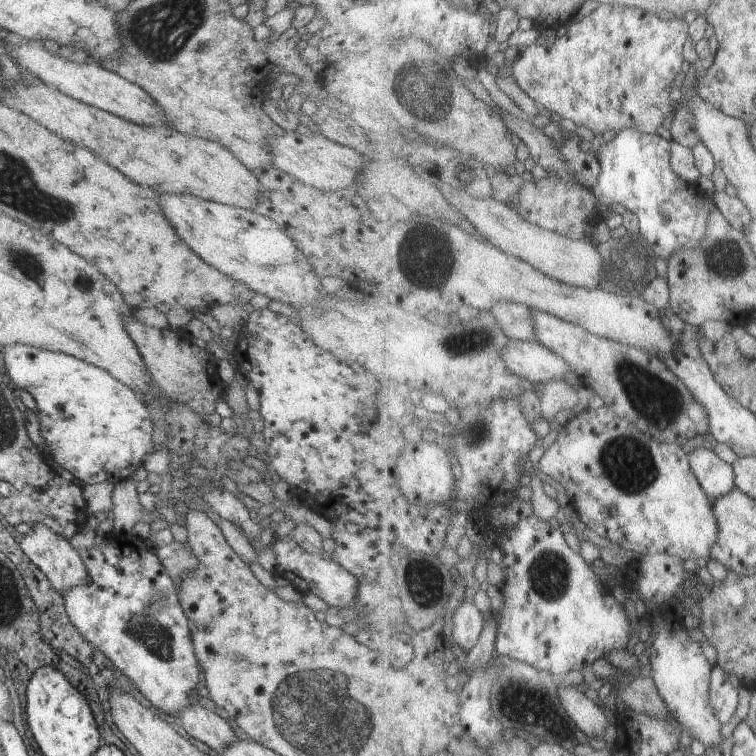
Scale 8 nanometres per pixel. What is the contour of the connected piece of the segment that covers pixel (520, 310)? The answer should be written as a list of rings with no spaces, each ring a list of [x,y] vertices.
[[[523,303],[498,304],[494,308],[494,314],[506,333],[512,339],[522,341],[539,341],[534,311],[532,307]]]

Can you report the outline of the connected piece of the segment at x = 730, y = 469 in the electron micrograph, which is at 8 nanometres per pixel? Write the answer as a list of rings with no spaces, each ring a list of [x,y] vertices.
[[[711,442],[690,453],[690,461],[711,498],[718,499],[734,491],[737,486],[737,470],[715,452]]]

